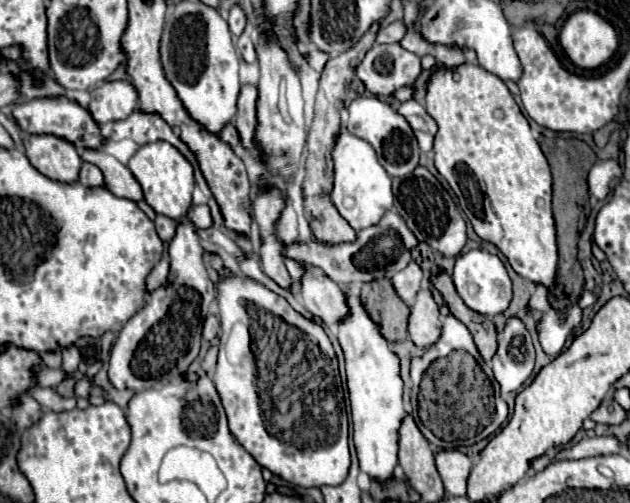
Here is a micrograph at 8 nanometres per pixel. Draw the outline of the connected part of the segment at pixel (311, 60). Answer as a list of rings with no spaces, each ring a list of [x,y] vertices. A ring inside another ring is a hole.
[[[313,48],[313,50],[309,50],[309,52],[305,54],[305,62],[307,62],[311,68],[315,68],[317,72],[321,72],[321,70],[323,70],[323,64],[327,62],[327,54],[323,54],[323,52],[319,52],[317,48]]]

